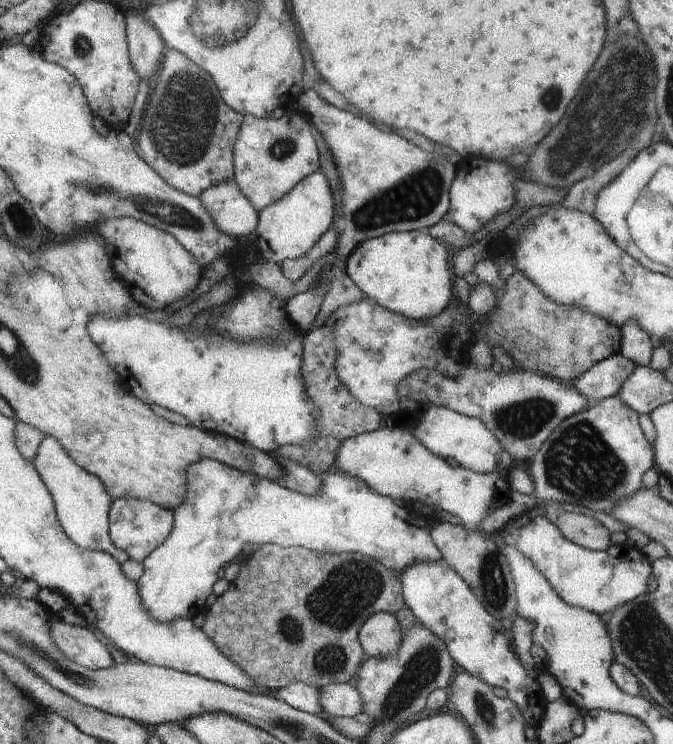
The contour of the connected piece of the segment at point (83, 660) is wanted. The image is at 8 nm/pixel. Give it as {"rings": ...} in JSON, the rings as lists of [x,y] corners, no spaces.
{"rings":[[[55,617],[49,624],[49,635],[65,657],[88,670],[107,669],[115,664],[104,643],[88,627],[71,625]]]}

